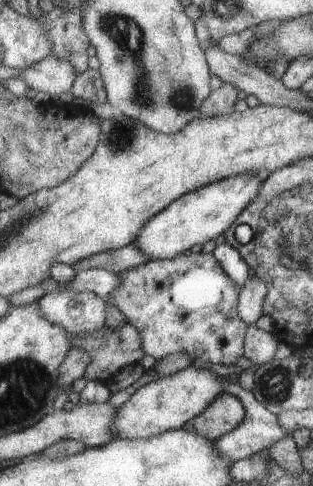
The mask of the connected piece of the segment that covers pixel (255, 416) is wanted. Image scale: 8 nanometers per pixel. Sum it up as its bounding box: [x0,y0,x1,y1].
[213,380,291,462]

